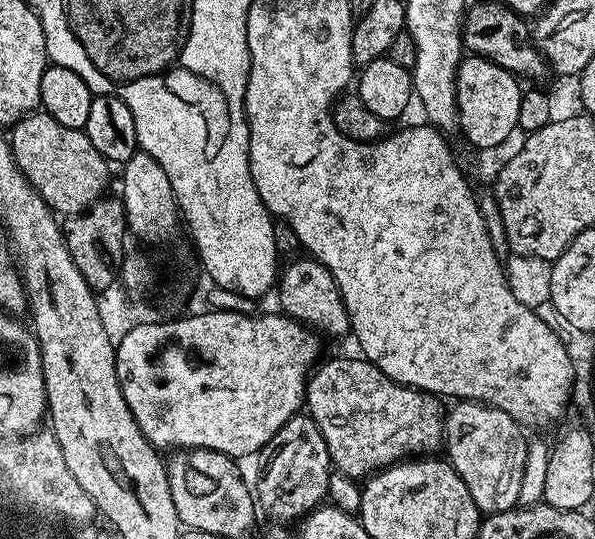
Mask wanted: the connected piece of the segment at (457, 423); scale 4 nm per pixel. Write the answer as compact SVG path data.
M464 400L455 405L444 416L444 452L448 463L460 474L464 486L468 486L468 494L472 494L479 512L507 512L520 498L527 437L522 437L523 429L517 420L491 404Z

